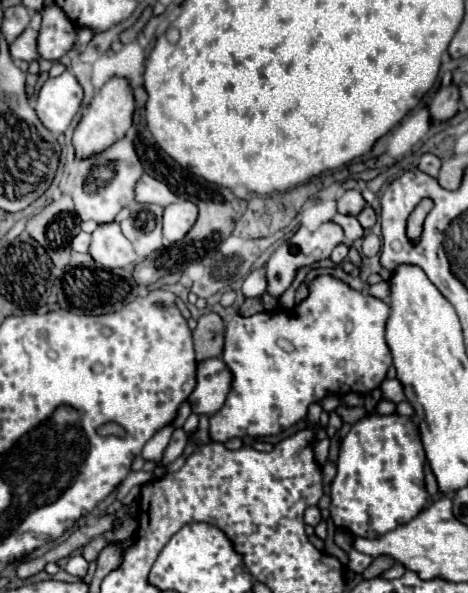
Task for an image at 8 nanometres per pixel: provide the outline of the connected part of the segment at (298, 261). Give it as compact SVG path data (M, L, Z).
M326 222L322 224L318 230L310 232L306 228L300 228L288 242L284 242L272 256L270 260L266 262L266 276L268 276L268 292L278 298L294 280L296 276L296 270L302 268L302 266L310 266L318 260L324 260L324 258L330 258L334 246L338 246L340 242L344 242L344 230L336 224L336 222Z

